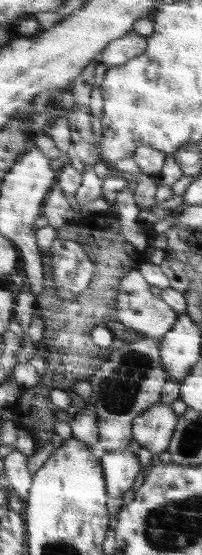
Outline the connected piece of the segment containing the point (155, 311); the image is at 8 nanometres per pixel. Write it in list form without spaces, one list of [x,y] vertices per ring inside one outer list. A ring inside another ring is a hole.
[[[138,266],[124,276],[118,295],[118,310],[116,310],[116,318],[120,324],[132,328],[138,337],[146,336],[160,341],[176,323],[177,315],[168,303],[152,295],[150,284],[142,277]]]

